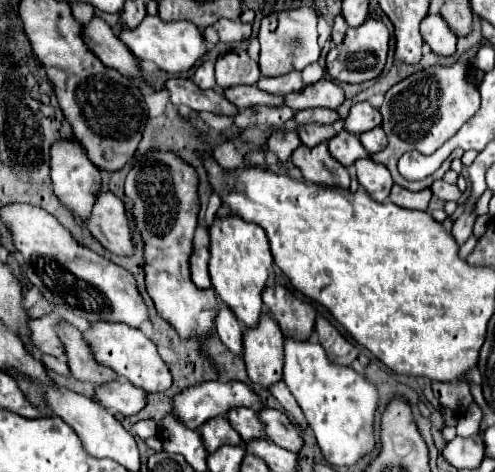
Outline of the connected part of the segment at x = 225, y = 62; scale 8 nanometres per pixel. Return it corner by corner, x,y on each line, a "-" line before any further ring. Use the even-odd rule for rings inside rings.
234,48
216,60
216,84
222,90
238,84
256,84
258,78
258,64
248,56
244,48

